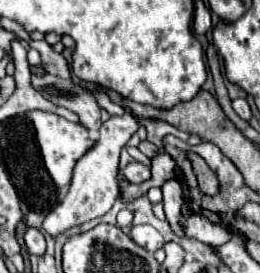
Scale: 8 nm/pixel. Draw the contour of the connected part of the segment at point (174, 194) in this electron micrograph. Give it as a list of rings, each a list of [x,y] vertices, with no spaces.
[[[170,180],[168,184],[162,186],[162,192],[164,192],[164,212],[166,212],[166,218],[168,222],[172,224],[174,233],[181,237],[187,238],[182,228],[182,220],[180,220],[182,204],[184,204],[184,196],[182,196],[182,190],[180,190],[180,182],[178,180]]]

